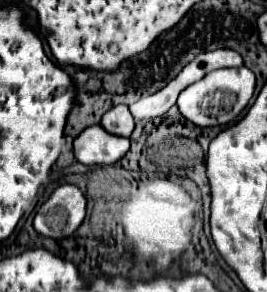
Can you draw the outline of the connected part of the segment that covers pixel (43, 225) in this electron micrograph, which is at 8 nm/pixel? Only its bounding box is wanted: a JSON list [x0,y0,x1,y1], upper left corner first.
[34,184,86,240]

